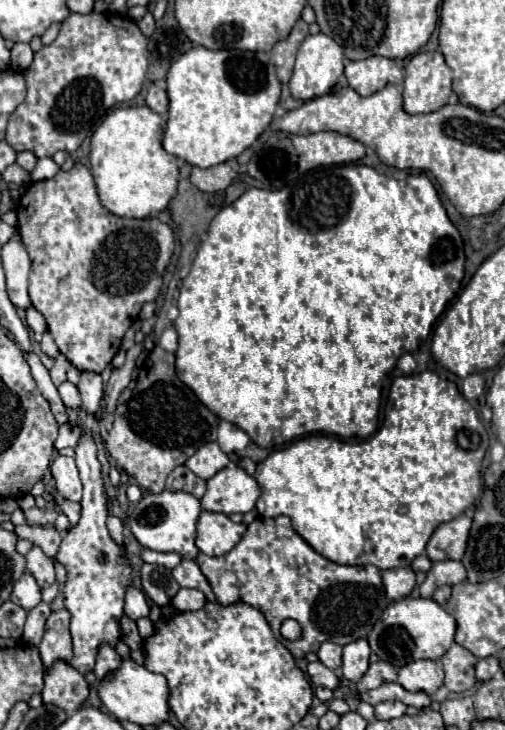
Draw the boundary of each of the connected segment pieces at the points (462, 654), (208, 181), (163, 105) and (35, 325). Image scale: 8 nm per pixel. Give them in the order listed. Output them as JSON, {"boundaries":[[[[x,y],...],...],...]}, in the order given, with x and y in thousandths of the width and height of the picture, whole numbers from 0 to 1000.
{"boundaries":[[[[897,882],[885,896],[873,901],[881,918],[881,940],[893,948],[921,948],[941,940],[941,910],[945,901],[917,885]]],[[[450,219],[418,230],[382,227],[374,247],[382,255],[390,255],[402,263],[434,263],[446,260],[473,236],[477,236],[477,225],[469,219]]],[[[315,110],[315,112],[303,112],[295,118],[295,126],[291,126],[291,134],[287,134],[291,145],[299,151],[307,151],[311,156],[327,159],[331,156],[331,148],[335,148],[335,134],[331,134],[331,121],[327,121],[327,112]]],[[[65,419],[53,425],[53,444],[65,455],[77,455],[77,458],[85,458],[93,452],[93,441],[89,441],[85,430],[73,427]]]]}

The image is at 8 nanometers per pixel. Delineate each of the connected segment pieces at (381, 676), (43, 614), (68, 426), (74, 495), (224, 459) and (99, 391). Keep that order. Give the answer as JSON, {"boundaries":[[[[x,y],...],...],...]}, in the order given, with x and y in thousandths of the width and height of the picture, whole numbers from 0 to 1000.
{"boundaries":[[[[750,904],[750,907],[739,907],[731,912],[731,918],[723,921],[723,926],[707,934],[707,945],[727,948],[727,945],[739,945],[739,942],[750,942],[762,934],[782,934],[782,932],[786,932],[782,912]]],[[[81,825],[65,836],[57,836],[50,866],[46,866],[46,877],[53,882],[77,885],[77,879],[85,874],[85,866],[89,866],[89,849],[97,847],[97,841],[101,841],[101,830],[93,825]]],[[[129,578],[117,584],[117,597],[109,603],[109,614],[149,614],[152,603],[160,603],[160,586],[152,586],[152,581],[145,578]]],[[[113,625],[101,633],[101,649],[113,660],[113,671],[125,682],[156,688],[160,685],[160,658],[156,658],[156,647],[149,638],[145,627],[133,625]]],[[[410,605],[366,633],[366,638],[402,658],[414,658],[450,636],[453,636],[453,625],[434,614],[430,605]]],[[[164,510],[156,523],[160,537],[160,562],[172,567],[184,567],[192,575],[204,573],[200,567],[200,548],[204,548],[204,521],[188,510]]]]}

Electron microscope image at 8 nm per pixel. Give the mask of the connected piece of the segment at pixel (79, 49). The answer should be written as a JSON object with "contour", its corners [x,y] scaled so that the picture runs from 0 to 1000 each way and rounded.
{"contour":[[[216,16],[192,19],[141,19],[125,36],[117,49],[97,60],[81,63],[69,71],[69,82],[61,93],[50,99],[53,107],[53,134],[30,148],[14,167],[10,195],[30,205],[61,205],[73,216],[105,214],[117,205],[149,208],[160,195],[200,170],[212,148],[224,148],[236,140],[251,140],[267,134],[287,112],[291,101],[291,52],[275,44],[271,33],[248,22],[228,22]]]}

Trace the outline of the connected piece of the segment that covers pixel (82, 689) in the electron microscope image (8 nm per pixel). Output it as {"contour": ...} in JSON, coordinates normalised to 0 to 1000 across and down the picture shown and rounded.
{"contour":[[[109,907],[89,921],[89,942],[81,956],[89,964],[105,964],[129,975],[149,975],[176,953],[176,937],[141,910]]]}

